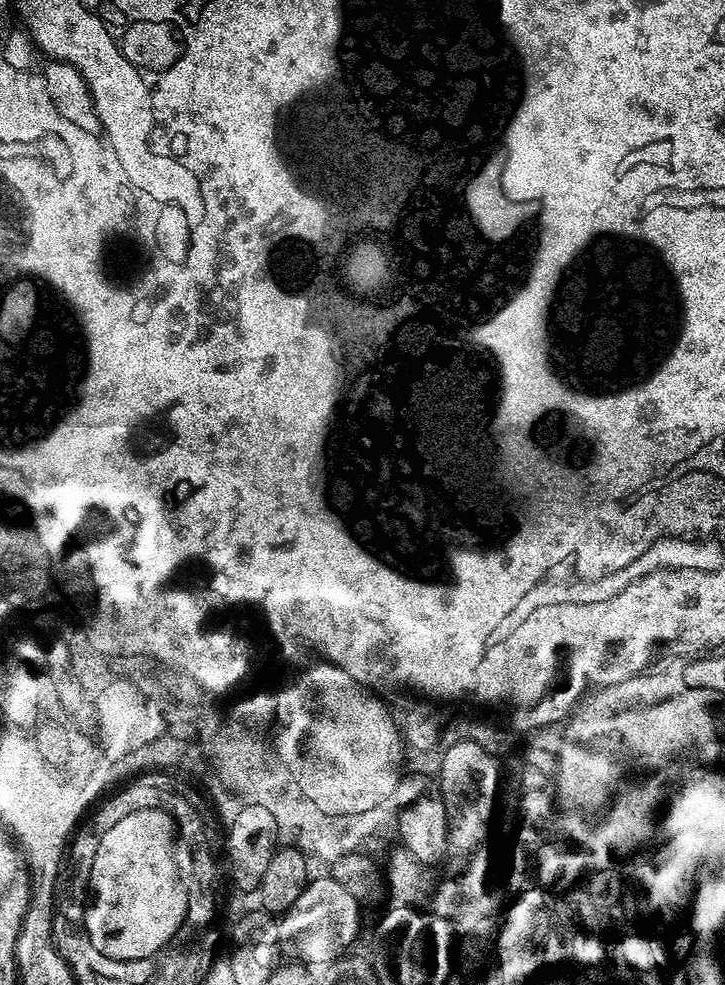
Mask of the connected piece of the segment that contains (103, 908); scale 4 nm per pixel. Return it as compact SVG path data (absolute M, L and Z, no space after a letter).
M159 809L139 810L135 814L129 814L123 818L122 822L117 822L111 830L106 830L99 837L100 844L97 847L97 856L94 858L90 903L87 906L87 912L82 921L82 927L87 932L90 942L94 942L94 946L98 946L98 950L102 950L102 954L106 954L110 958L118 958L119 960L140 960L148 957L155 957L172 940L172 935L185 923L187 914L187 894L189 885L189 876L191 874L191 855L188 848L181 837L178 835L177 826L170 814L163 813Z

